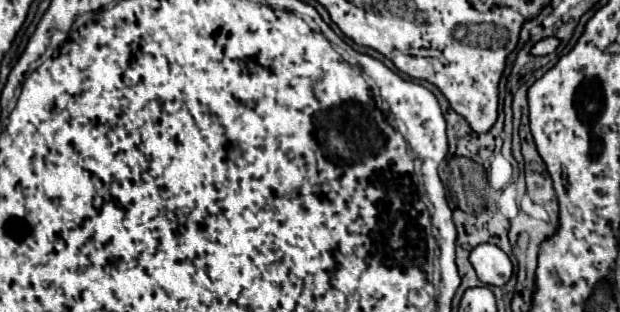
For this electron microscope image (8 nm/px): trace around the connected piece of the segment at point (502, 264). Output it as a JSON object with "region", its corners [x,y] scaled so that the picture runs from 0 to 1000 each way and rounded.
{"region":[[[797,782],[768,788],[758,814],[758,840],[771,891],[787,917],[813,917],[829,872],[819,814]]]}

